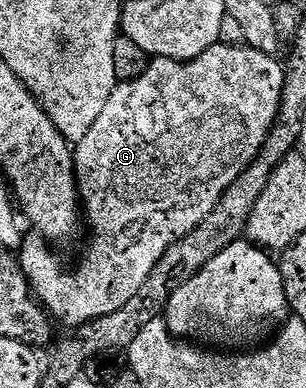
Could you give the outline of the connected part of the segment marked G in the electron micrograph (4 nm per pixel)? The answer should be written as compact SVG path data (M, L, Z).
M219 43L213 45L208 51L204 51L204 55L191 61L173 61L167 57L155 57L151 60L148 71L144 71L144 75L140 75L140 79L118 82L108 99L108 104L104 107L104 112L97 117L96 123L92 123L92 131L88 131L88 135L84 135L84 139L76 142L72 149L74 174L78 176L80 205L84 210L85 224L86 221L90 224L90 242L86 245L82 266L75 273L70 269L65 269L61 259L50 250L51 242L41 235L27 236L20 248L23 273L30 283L32 293L55 322L63 321L64 324L70 325L69 327L77 327L83 325L85 321L100 319L104 315L112 315L116 311L120 311L120 307L124 307L124 303L128 303L128 299L132 299L132 295L136 295L136 291L140 291L144 279L148 279L148 275L152 275L152 267L156 267L156 263L160 263L164 251L168 251L168 247L172 247L172 243L184 239L184 235L188 235L188 231L195 229L204 219L204 215L208 215L212 211L212 207L216 207L216 203L220 203L224 191L228 191L228 187L232 187L232 183L236 183L239 175L254 162L260 148L259 138L254 138L246 130L246 121L262 121L263 130L269 131L274 128L283 112L283 110L281 111L282 92L285 89L287 92L288 89L288 73L284 65L284 70L282 70L278 59L277 56L261 53L246 45Z

